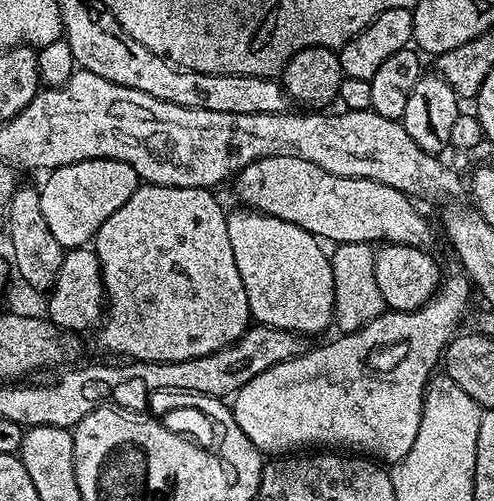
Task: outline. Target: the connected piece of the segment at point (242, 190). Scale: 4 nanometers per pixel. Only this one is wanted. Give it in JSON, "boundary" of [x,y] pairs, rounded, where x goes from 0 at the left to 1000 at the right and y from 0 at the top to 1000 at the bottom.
{"boundary":[[[545,309],[510,321],[482,343],[472,365],[492,415],[522,421],[530,429],[557,429],[567,433],[567,441],[591,441],[591,449],[607,449],[607,457],[644,471],[646,479],[670,477],[684,485],[676,489],[757,489],[771,481],[775,487],[824,485],[830,493],[856,497],[872,491],[870,445],[838,415],[842,405],[832,391],[761,361],[680,353],[648,337],[648,329],[632,329],[632,321],[603,317],[597,309]]]}

